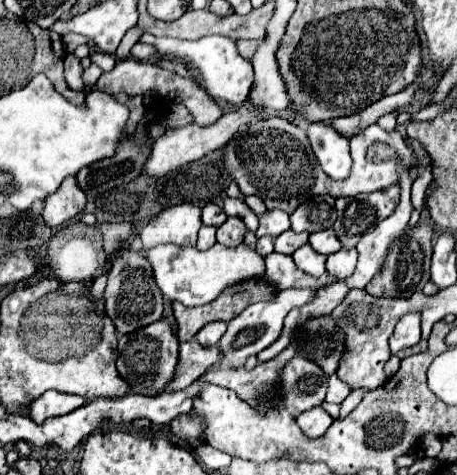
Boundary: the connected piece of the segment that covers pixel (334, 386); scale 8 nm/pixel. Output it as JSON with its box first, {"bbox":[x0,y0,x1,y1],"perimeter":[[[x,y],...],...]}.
{"bbox":[325,374,349,402],"perimeter":[[[335,374],[333,376],[329,376],[329,388],[327,388],[327,396],[325,396],[325,400],[327,402],[343,402],[347,396],[349,396],[349,386],[347,384],[343,384]]]}

